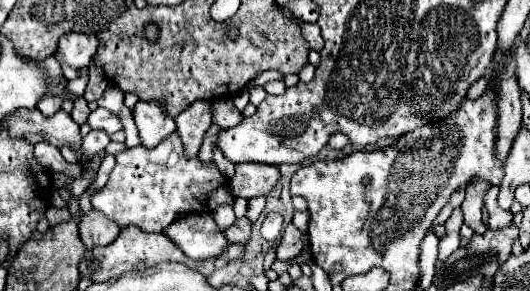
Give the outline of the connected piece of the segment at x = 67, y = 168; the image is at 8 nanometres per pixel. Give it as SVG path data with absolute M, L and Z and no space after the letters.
M40 141L36 147L34 147L34 155L40 163L44 163L42 167L46 167L48 171L54 171L54 173L66 173L66 175L72 175L74 179L78 179L82 175L82 167L78 165L70 165L64 161L64 157L60 155L58 149L54 149L52 145L48 145L46 141Z

